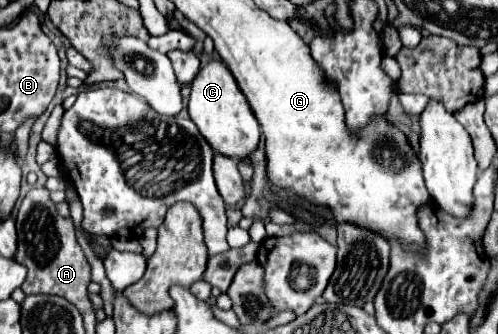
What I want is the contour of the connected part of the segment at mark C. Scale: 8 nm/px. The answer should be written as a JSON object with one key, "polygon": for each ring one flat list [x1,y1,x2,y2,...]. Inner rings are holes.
{"polygon":[[211,58,193,78,189,96,189,116,197,124,199,132,207,138,211,148,219,154,243,158,249,156,249,152,255,150,259,144,259,122,255,120,255,114,251,114,247,98,243,96,243,92,239,92,235,76,231,76,231,70,219,58]]}

